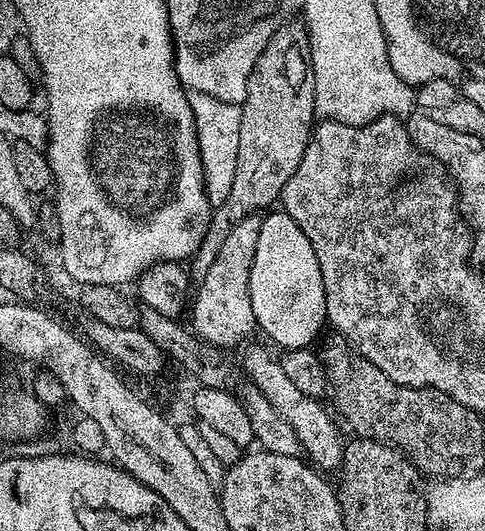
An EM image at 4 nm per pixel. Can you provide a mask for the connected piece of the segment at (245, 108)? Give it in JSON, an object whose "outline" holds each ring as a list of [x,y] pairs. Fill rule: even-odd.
{"outline":[[[304,22],[282,23],[281,28],[271,37],[271,41],[267,41],[267,49],[263,49],[259,61],[255,61],[255,69],[247,85],[247,97],[239,106],[241,124],[239,125],[239,153],[235,165],[235,181],[224,203],[212,212],[205,240],[191,257],[191,264],[193,263],[191,275],[197,281],[207,277],[207,269],[211,269],[215,257],[219,257],[219,249],[223,249],[223,241],[227,241],[227,233],[235,224],[243,221],[243,217],[272,208],[280,200],[287,181],[291,181],[291,173],[295,173],[295,169],[299,169],[299,161],[303,161],[303,153],[307,149],[315,126],[314,111],[316,109],[315,73],[312,71],[309,35]]]}

